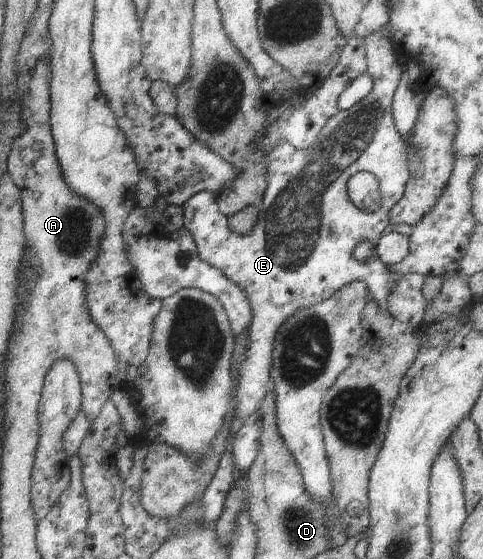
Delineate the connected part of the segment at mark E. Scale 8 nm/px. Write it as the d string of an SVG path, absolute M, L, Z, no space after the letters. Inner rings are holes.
M383 27L366 37L361 37L365 41L367 59L369 60L367 73L373 79L372 90L365 98L351 108L342 110L338 112L338 115L330 118L319 133L317 142L311 148L299 150L289 141L282 140L271 151L269 155L269 190L266 191L265 199L259 206L260 218L252 233L242 236L230 227L229 217L222 213L217 196L213 192L197 193L184 205L183 230L190 231L194 236L201 258L222 269L231 280L239 283L239 286L246 290L255 315L253 325L248 329L249 345L246 346L244 361L239 365L239 386L237 387L237 406L233 413L235 418L233 419L232 435L229 437L229 446L222 454L217 473L204 491L203 522L214 525L218 521L224 511L228 493L236 485L234 471L238 469L234 459L233 441L244 424L248 423L250 417L255 415L272 389L271 371L274 363L274 348L278 331L286 323L286 320L292 318L301 309L311 308L329 300L344 287L354 285L358 281L366 284L370 289L371 298L376 300L382 309L388 311L390 296L395 285L402 279L402 274L388 269L386 264L380 261L375 250L378 239L393 228L391 211L404 197L407 183L411 178L408 143L398 131L393 116L393 99L405 71L398 61L395 45L386 37ZM358 172L373 173L381 182L383 204L380 211L362 211L350 199L349 181ZM365 239L370 240L374 246L373 257L368 261L361 262L354 257L354 249Z

